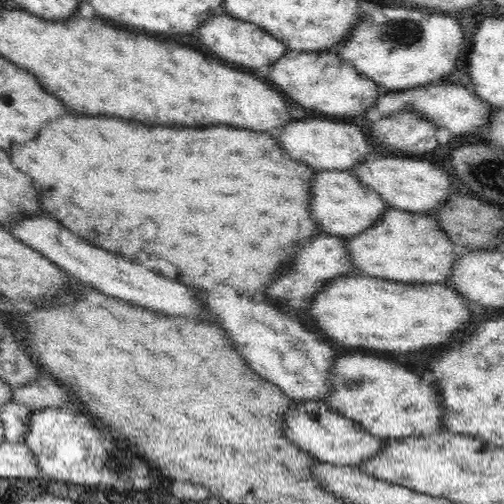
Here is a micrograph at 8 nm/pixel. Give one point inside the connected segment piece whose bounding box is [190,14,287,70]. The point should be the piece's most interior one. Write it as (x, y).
(239, 42)

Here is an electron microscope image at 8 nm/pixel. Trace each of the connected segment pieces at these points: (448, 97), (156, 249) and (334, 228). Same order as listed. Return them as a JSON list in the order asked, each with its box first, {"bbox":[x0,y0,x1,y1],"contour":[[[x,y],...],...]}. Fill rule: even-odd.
[{"bbox":[363,82,491,135],"contour":[[[444,82],[443,84],[428,83],[422,84],[422,86],[414,86],[414,88],[404,88],[402,90],[389,91],[386,92],[386,94],[382,94],[372,106],[368,106],[368,110],[364,112],[363,116],[365,116],[367,112],[376,111],[379,112],[382,117],[395,115],[402,111],[412,111],[412,113],[416,113],[418,117],[422,117],[422,119],[430,121],[430,123],[445,128],[446,132],[453,132],[455,135],[468,133],[471,135],[474,134],[474,132],[478,132],[478,128],[480,128],[482,124],[488,122],[488,114],[490,114],[491,107],[491,105],[485,104],[480,97],[472,94],[472,92],[468,93],[468,90],[462,85],[452,84],[451,82]]]},{"bbox":[8,116,320,296],"contour":[[[60,116],[60,120],[52,120],[40,128],[40,134],[22,146],[10,148],[8,156],[12,164],[28,174],[32,178],[32,188],[36,188],[36,198],[40,198],[40,206],[58,220],[64,228],[68,228],[74,236],[82,236],[86,242],[94,244],[97,248],[110,250],[113,254],[128,256],[134,264],[140,264],[145,268],[155,270],[157,273],[194,289],[214,289],[220,283],[231,282],[234,288],[244,296],[262,296],[266,284],[278,272],[294,252],[294,246],[308,240],[310,236],[320,234],[316,224],[310,220],[308,212],[308,180],[312,178],[312,168],[308,168],[302,162],[296,162],[288,158],[282,148],[274,142],[274,137],[266,132],[248,132],[248,130],[236,130],[226,126],[214,126],[214,128],[160,128],[160,126],[146,126],[140,122],[130,122],[114,118],[114,116]]]},{"bbox":[310,170,389,238],"contour":[[[318,170],[310,180],[310,212],[312,220],[322,232],[340,238],[352,237],[371,228],[382,212],[389,208],[388,203],[368,187],[364,187],[354,175],[342,170]]]}]

